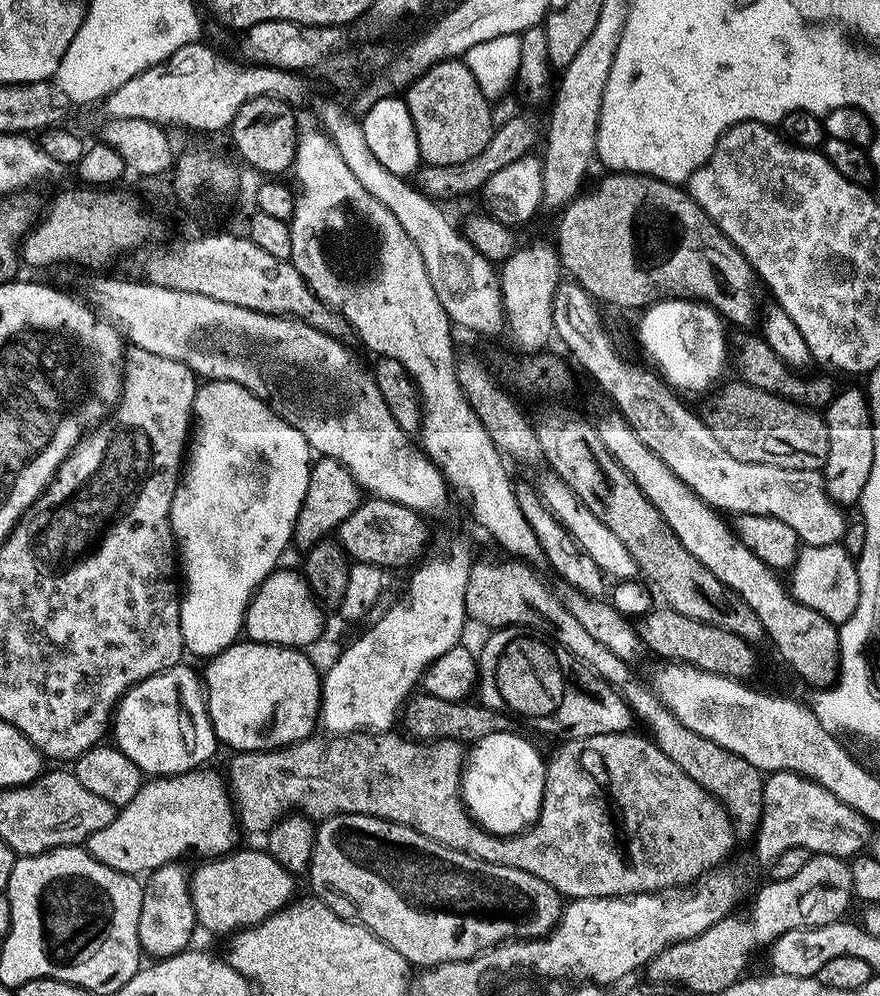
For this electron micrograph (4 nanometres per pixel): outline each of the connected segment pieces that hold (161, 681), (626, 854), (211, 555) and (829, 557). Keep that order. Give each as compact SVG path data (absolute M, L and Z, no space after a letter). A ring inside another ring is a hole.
M186 664L176 665L133 687L117 705L114 736L115 732L117 749L152 778L199 771L220 751L207 710L203 679Z
M631 730L624 733L590 737L585 740L569 740L564 744L565 748L554 753L552 758L550 756L547 761L548 776L545 778L545 796L542 802L541 816L536 824L519 838L504 839L500 836L492 836L470 818L464 801L461 799L461 780L465 770L466 748L465 745L452 740L417 742L404 734L400 734L400 736L394 736L395 734L357 734L329 739L329 744L319 744L319 739L313 738L304 741L303 744L294 744L291 748L282 748L274 752L241 752L233 755L231 757L233 759L232 765L229 766L228 772L226 771L226 779L230 785L234 807L238 813L239 827L243 831L245 828L252 836L262 835L261 837L263 837L270 833L286 816L295 812L307 816L315 822L326 821L331 816L373 816L379 820L413 828L418 834L422 834L450 850L458 850L470 858L478 858L482 862L490 862L498 866L510 866L514 870L526 870L526 874L534 874L534 878L542 878L542 882L550 882L550 886L554 886L554 890L558 890L561 897L567 898L569 901L582 899L609 900L612 897L666 893L669 889L687 889L689 886L704 880L712 871L719 869L723 865L720 863L731 854L732 847L737 847L738 841L732 832L731 818L723 804L676 766L659 749L656 741L647 735L644 737L635 736L635 734L636 732Z
M213 380L197 391L194 435L172 507L172 532L182 557L183 579L188 579L180 609L184 646L191 655L221 656L241 639L252 597L265 578L277 571L276 563L293 543L295 526L310 490L313 463L314 453L300 429L277 416L250 390L234 382ZM295 484L296 492L272 492Z
M843 544L834 546L805 547L800 553L800 561L793 568L790 579L790 591L798 603L822 614L831 624L841 626L853 618L864 596L859 581L857 557L851 556Z

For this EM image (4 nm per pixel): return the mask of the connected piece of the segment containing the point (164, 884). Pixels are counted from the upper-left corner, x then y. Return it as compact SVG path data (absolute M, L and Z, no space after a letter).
M183 863L168 864L159 868L147 877L144 884L144 901L142 902L142 922L138 922L138 938L145 957L153 956L153 961L159 962L180 956L193 947L192 935L198 932L198 921L194 898L192 897L192 886L190 883L189 869L184 869Z

